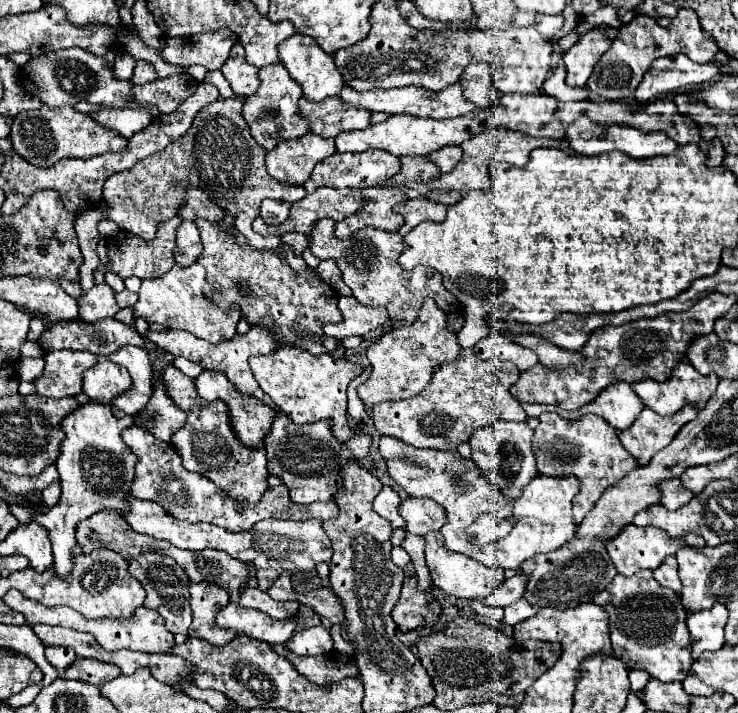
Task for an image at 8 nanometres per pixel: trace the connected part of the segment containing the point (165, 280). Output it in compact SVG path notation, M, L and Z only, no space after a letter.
M193 263L191 267L173 265L173 269L167 271L163 277L143 281L139 291L139 301L133 305L135 317L143 317L145 321L159 323L167 329L189 331L209 343L219 343L219 341L231 339L237 333L237 323L243 315L239 305L231 305L229 311L223 311L213 301L215 291L219 289L221 287L207 283L205 269L199 263Z

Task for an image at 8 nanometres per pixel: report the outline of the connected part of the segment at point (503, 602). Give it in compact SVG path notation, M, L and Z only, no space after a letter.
M515 575L511 579L505 579L499 589L495 589L487 599L479 599L481 603L487 603L491 607L507 607L515 601L521 599L523 591L525 591L525 585L527 585L527 577L525 575Z

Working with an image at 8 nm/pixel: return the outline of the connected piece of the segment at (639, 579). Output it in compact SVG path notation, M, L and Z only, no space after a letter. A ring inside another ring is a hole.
M637 571L631 577L615 575L613 581L595 595L593 603L609 613L613 653L627 663L629 669L645 669L663 683L685 681L691 669L691 645L685 627L687 611L675 591L659 585L653 571Z

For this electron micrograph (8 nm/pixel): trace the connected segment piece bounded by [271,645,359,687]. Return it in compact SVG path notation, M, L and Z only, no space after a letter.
M271 645L271 649L277 655L289 659L291 665L303 677L307 677L311 683L315 683L319 687L327 687L345 677L359 677L355 659L335 651L325 655L315 655L315 657L301 657L301 655L295 655L293 651L289 651L285 645Z

